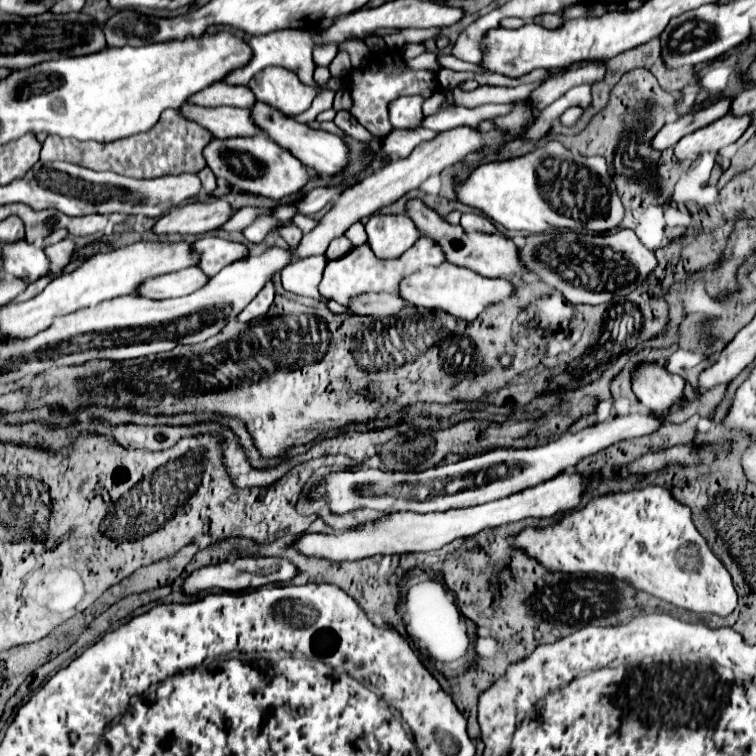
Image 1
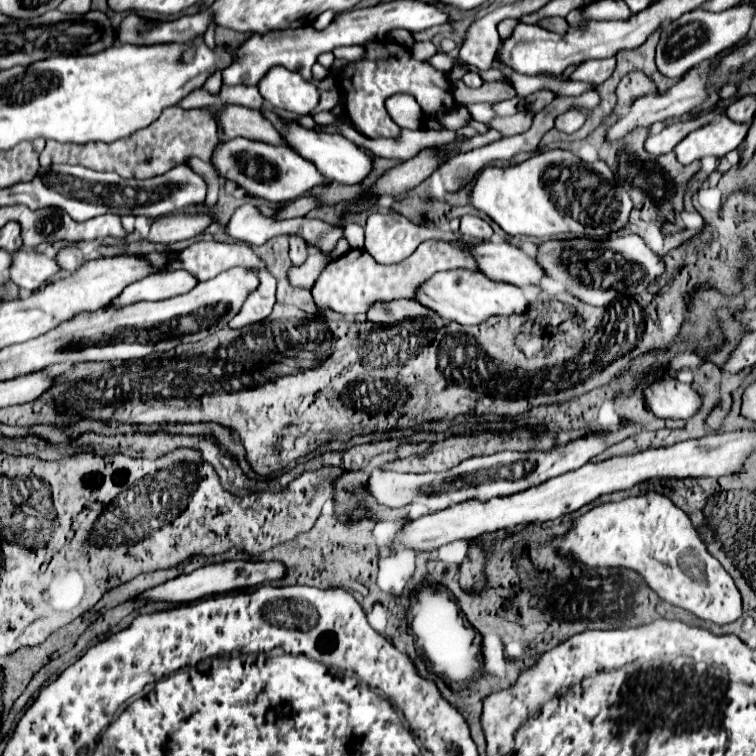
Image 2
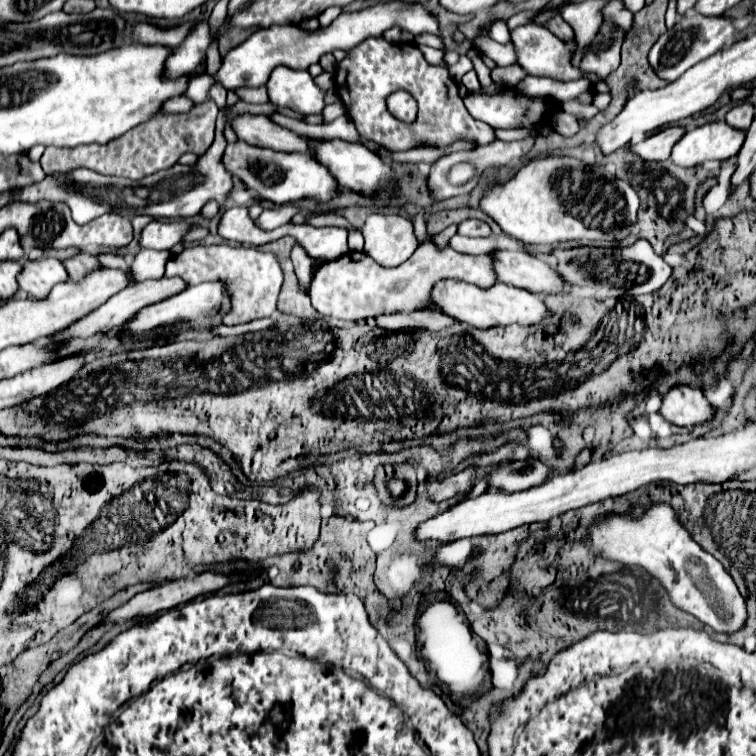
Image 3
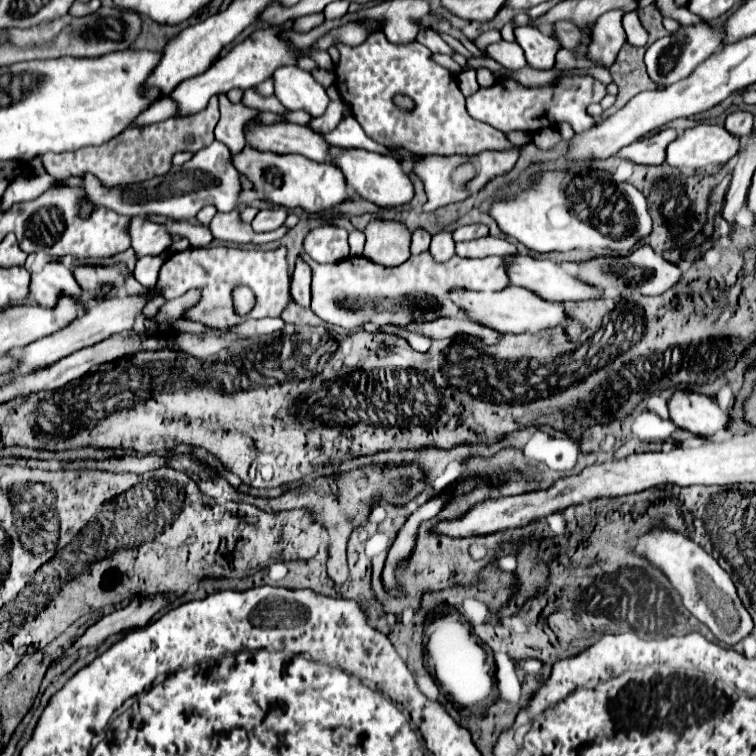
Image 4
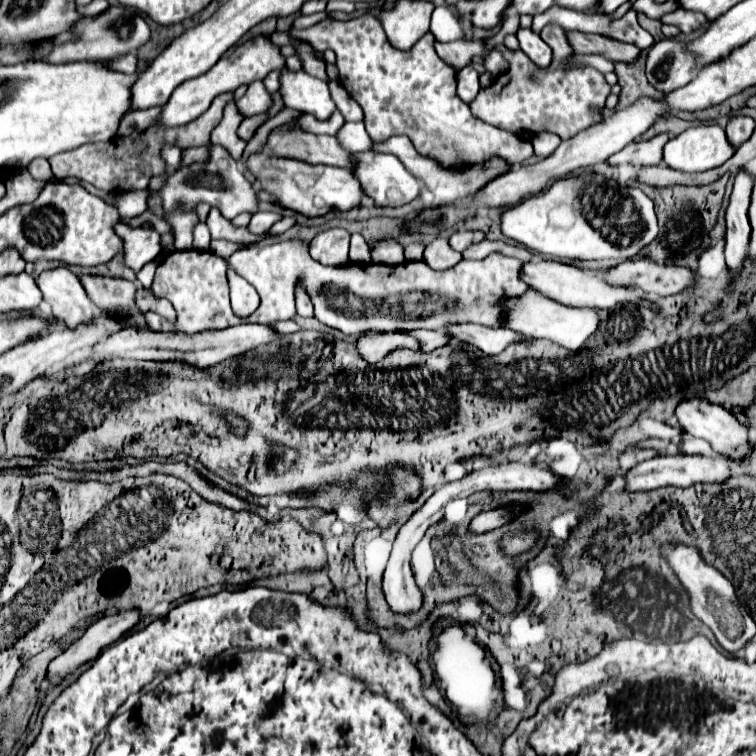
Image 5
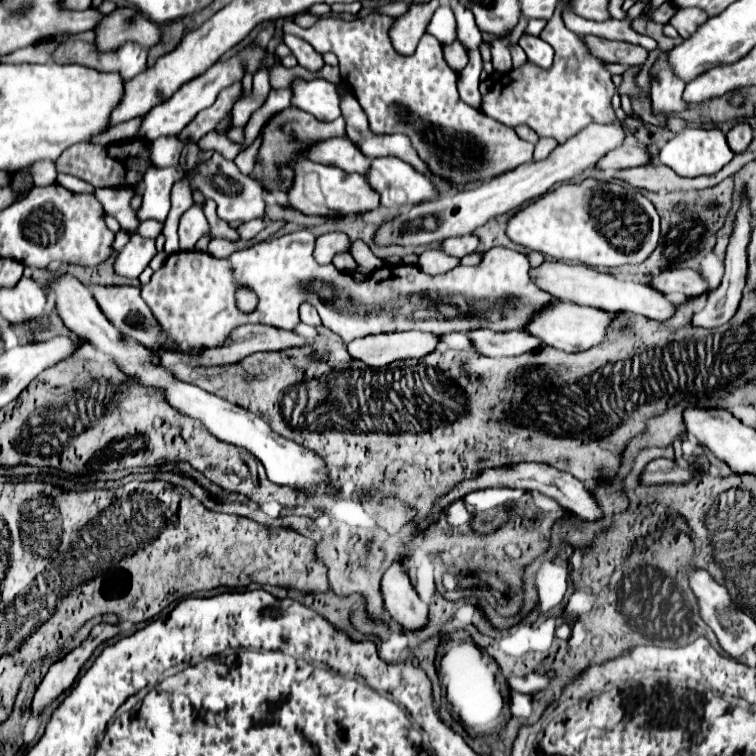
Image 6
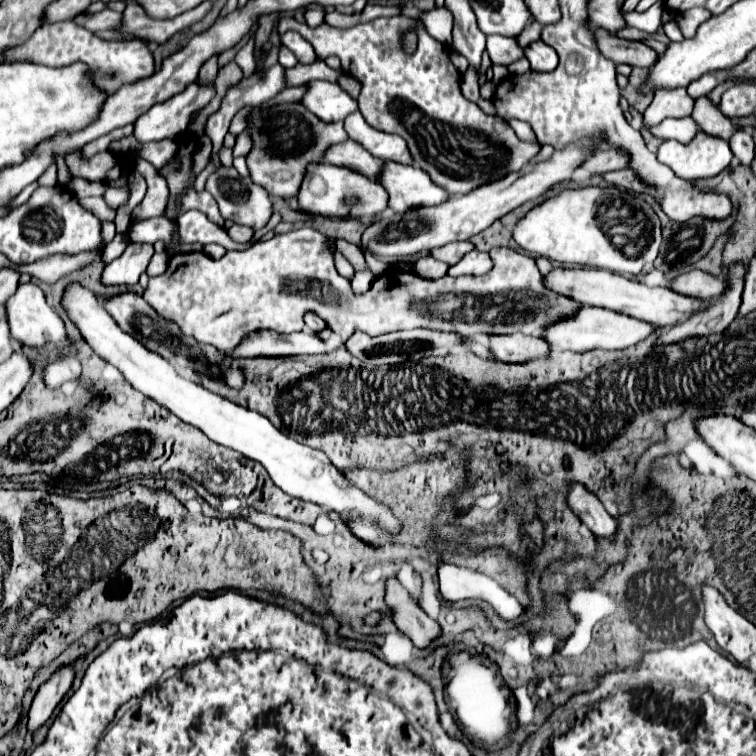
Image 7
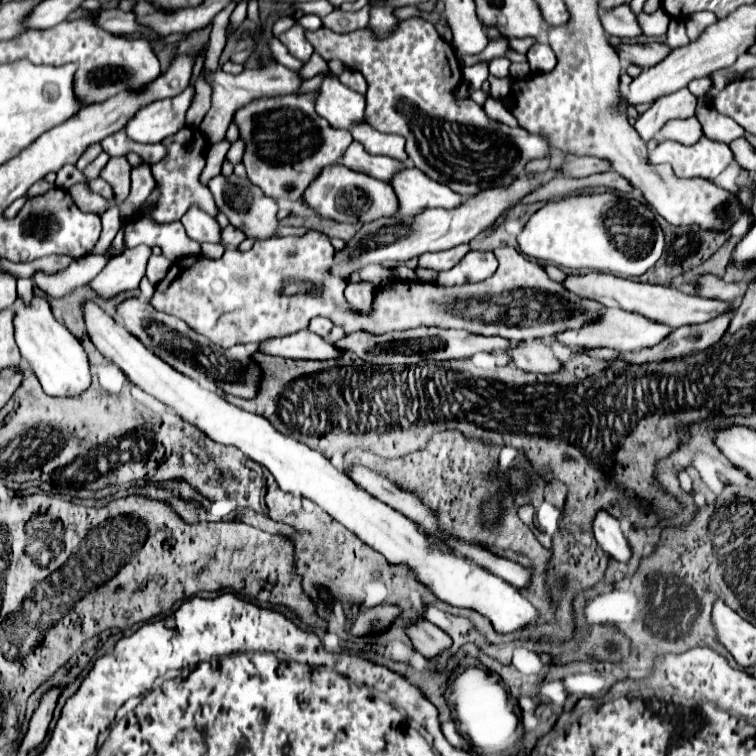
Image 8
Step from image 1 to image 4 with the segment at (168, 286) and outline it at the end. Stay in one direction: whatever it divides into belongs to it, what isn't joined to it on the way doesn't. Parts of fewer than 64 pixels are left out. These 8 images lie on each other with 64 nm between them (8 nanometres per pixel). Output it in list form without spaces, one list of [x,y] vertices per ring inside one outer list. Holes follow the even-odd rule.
[[[152,286],[152,288],[148,288],[148,294],[114,296],[114,298],[108,298],[104,302],[94,304],[84,316],[78,316],[66,328],[62,328],[62,330],[58,330],[58,332],[54,332],[54,334],[50,334],[46,338],[40,338],[34,344],[28,344],[22,350],[22,354],[20,354],[20,368],[18,368],[18,372],[20,374],[28,374],[28,372],[34,372],[34,370],[40,370],[40,368],[44,368],[44,366],[48,366],[48,364],[52,364],[52,362],[56,362],[56,360],[76,352],[76,350],[80,350],[80,348],[92,346],[92,344],[102,342],[102,340],[106,340],[106,338],[110,338],[114,334],[130,330],[134,326],[134,320],[142,314],[144,306],[156,296],[160,296],[160,292],[156,292],[156,286]]]

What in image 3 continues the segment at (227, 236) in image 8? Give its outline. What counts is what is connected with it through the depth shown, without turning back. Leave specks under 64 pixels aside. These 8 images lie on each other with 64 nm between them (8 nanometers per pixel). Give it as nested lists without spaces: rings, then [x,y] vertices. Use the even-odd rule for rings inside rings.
[[[296,204],[276,206],[272,210],[264,210],[262,216],[256,218],[256,224],[260,224],[260,228],[264,228],[264,230],[272,230],[272,228],[278,228],[278,226],[290,222],[298,212],[300,212],[300,208]]]

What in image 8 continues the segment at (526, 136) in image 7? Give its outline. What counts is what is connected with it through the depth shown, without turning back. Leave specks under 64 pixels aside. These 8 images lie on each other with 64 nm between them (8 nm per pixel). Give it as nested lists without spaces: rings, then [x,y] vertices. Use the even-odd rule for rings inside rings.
[[[488,98],[482,108],[484,108],[484,112],[486,112],[492,120],[498,120],[498,122],[502,122],[502,124],[506,124],[506,126],[514,126],[514,128],[520,126],[518,120],[512,116],[512,112],[502,106],[501,100]]]

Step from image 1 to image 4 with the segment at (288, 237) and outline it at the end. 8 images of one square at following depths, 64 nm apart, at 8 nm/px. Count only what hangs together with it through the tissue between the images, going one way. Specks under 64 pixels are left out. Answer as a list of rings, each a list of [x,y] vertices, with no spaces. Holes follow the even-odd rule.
[[[296,256],[296,270],[292,276],[292,298],[300,306],[310,306],[310,280],[312,280],[312,270],[310,266]]]

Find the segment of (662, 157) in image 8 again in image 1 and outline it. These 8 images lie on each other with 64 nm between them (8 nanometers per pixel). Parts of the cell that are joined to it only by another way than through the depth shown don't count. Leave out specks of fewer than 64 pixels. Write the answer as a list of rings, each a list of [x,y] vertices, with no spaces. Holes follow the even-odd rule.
[[[728,112],[726,116],[714,120],[712,124],[698,128],[686,134],[684,138],[680,138],[678,144],[674,146],[674,154],[680,160],[684,158],[694,160],[702,152],[720,152],[728,144],[736,142],[746,132],[750,122],[752,122],[752,116],[732,116]]]

